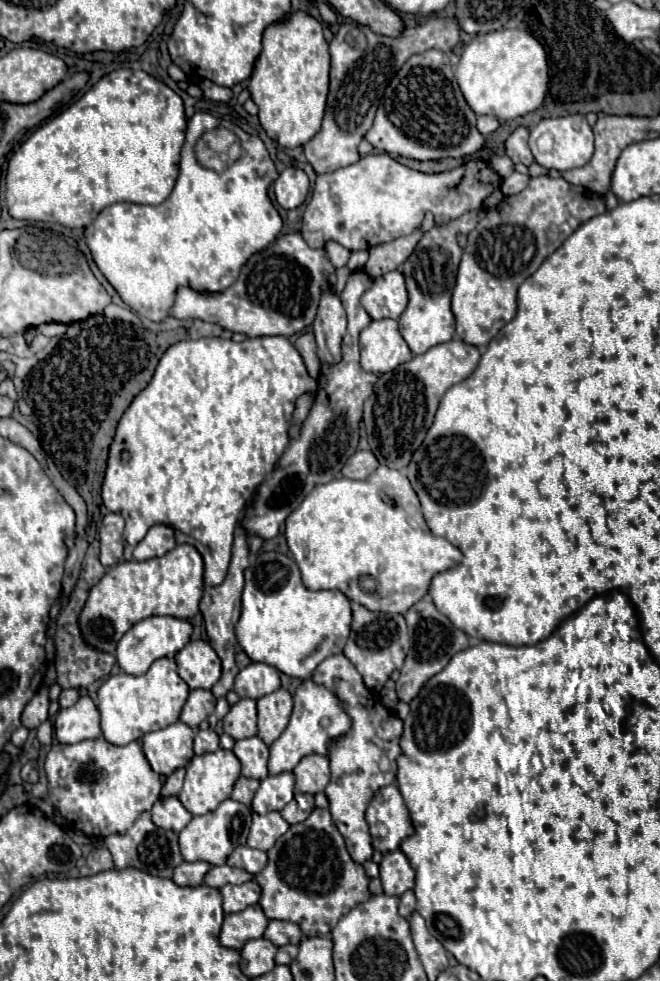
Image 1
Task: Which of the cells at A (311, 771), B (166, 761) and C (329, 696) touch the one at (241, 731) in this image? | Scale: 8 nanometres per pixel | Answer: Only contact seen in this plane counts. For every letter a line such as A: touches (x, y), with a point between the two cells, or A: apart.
A: apart
B: apart
C: apart

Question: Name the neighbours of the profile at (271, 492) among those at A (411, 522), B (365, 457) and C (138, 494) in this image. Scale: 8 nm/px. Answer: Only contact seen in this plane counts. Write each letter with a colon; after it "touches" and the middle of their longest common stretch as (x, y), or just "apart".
A: touches (307, 494)
B: touches (347, 460)
C: touches (270, 473)

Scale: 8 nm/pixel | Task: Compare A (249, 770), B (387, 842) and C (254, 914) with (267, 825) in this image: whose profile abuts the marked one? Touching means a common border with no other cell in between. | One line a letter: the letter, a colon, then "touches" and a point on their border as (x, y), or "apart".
A: apart
B: apart
C: apart

